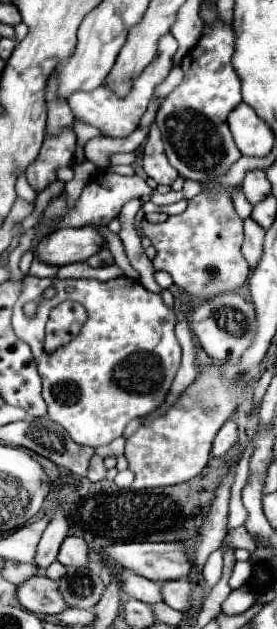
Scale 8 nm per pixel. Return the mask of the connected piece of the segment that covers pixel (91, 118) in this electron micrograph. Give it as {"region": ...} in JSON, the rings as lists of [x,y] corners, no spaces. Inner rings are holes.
{"region":[[[172,35],[162,37],[160,43],[158,43],[158,55],[156,55],[154,61],[142,71],[142,75],[138,75],[138,77],[132,81],[130,93],[128,93],[126,97],[122,97],[122,99],[118,99],[118,95],[116,95],[110,87],[106,87],[106,85],[94,89],[94,91],[90,91],[90,93],[74,93],[74,95],[68,99],[68,105],[70,105],[72,113],[74,113],[74,117],[80,119],[80,121],[86,123],[86,125],[92,125],[92,127],[100,129],[100,133],[106,135],[106,137],[128,137],[128,135],[140,125],[140,119],[142,119],[142,115],[144,115],[146,109],[148,109],[148,103],[150,103],[150,99],[152,99],[152,95],[154,95],[154,89],[156,89],[156,87],[166,79],[166,75],[170,73],[170,69],[172,69],[172,65],[174,65],[172,59],[174,59],[176,49],[178,49],[178,43],[176,43],[176,39],[174,39]]]}

